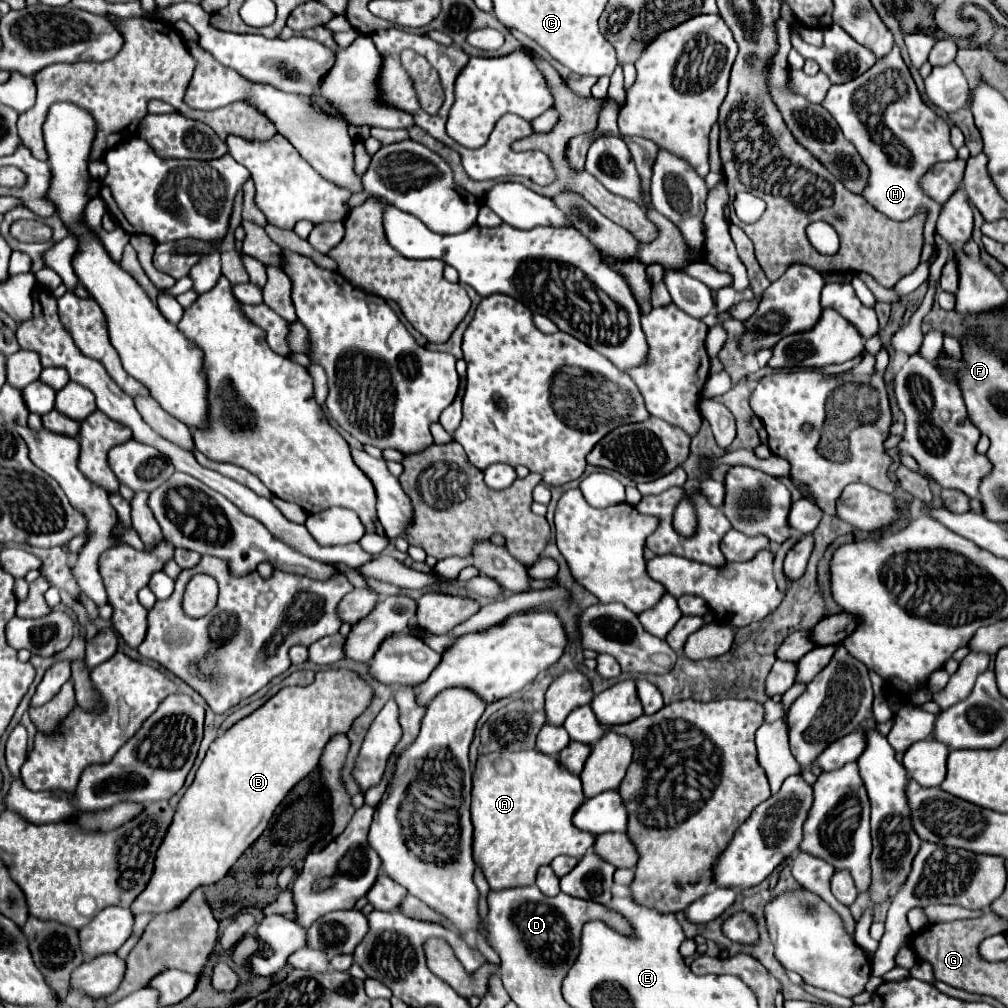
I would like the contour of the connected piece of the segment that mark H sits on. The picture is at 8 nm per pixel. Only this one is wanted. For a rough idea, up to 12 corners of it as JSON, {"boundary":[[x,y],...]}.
{"boundary":[[899,46],[821,106],[871,170],[865,200],[891,220],[943,206],[921,190],[955,160]]}

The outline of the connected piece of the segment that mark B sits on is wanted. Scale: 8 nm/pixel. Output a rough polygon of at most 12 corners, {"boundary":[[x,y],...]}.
{"boundary":[[281,688],[207,750],[133,914],[221,880],[373,700]]}

